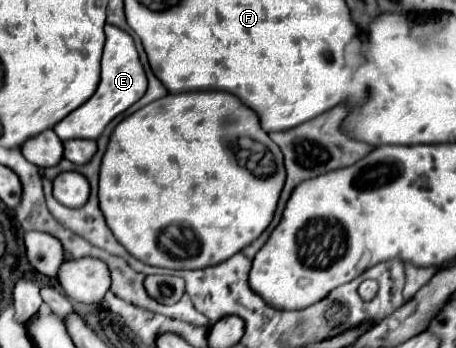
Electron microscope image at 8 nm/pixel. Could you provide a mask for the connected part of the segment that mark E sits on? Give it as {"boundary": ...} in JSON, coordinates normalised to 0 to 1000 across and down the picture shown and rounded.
{"boundary":[[[230,72],[230,106],[235,106],[235,118],[230,118],[226,164],[221,164],[221,239],[191,296],[182,296],[164,319],[156,319],[138,348],[129,348],[121,359],[121,382],[129,388],[134,405],[164,399],[164,394],[173,394],[173,399],[217,394],[226,382],[226,371],[235,365],[235,353],[248,336],[257,336],[261,325],[270,325],[274,313],[283,313],[296,290],[305,290],[322,256],[318,204],[305,181],[305,158],[292,129],[292,112],[252,72]]]}

